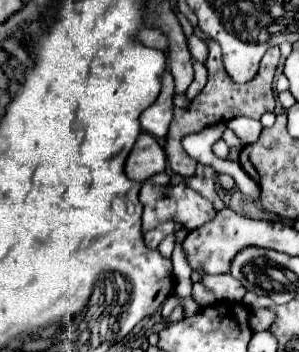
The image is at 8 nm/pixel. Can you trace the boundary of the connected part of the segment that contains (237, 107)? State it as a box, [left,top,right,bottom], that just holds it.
[165,40,279,176]

